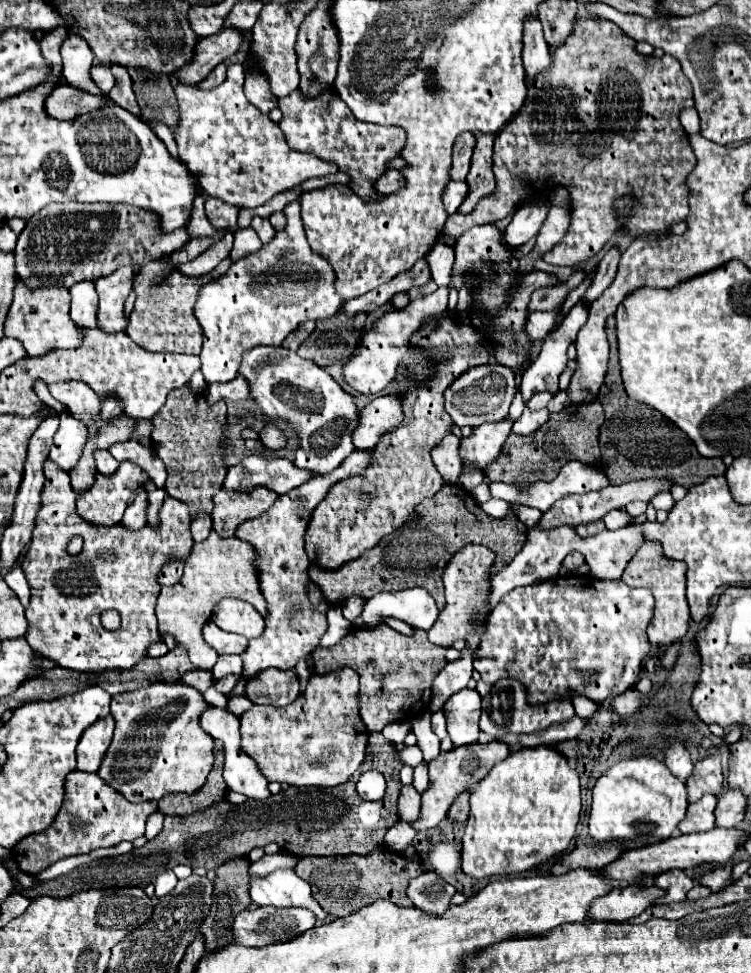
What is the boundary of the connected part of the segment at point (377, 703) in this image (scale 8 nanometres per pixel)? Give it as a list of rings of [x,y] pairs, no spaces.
[[[379,626],[375,630],[351,628],[351,632],[333,648],[315,648],[311,658],[317,674],[335,672],[343,666],[349,666],[359,674],[361,718],[369,732],[381,732],[389,722],[407,718],[417,700],[427,704],[431,700],[431,682],[447,664],[445,648],[431,644],[425,630],[417,630],[413,638],[407,638],[389,626]]]

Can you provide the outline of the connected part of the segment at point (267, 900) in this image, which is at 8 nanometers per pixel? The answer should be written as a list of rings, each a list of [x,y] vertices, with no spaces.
[[[279,868],[269,878],[251,878],[249,894],[257,906],[303,906],[313,910],[319,920],[327,916],[313,900],[309,884],[291,868]]]

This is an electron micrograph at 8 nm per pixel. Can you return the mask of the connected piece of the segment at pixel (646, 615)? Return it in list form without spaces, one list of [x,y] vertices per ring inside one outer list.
[[[565,576],[533,586],[515,588],[489,614],[487,630],[481,636],[473,668],[487,684],[497,684],[503,678],[517,680],[527,690],[527,702],[545,704],[557,698],[571,700],[575,694],[593,702],[623,694],[639,676],[641,662],[649,654],[647,626],[653,618],[655,598],[647,588],[631,588],[625,582],[603,582],[591,576]]]

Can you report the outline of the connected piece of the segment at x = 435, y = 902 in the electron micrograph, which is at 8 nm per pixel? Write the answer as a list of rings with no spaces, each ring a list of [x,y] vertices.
[[[423,870],[409,882],[407,896],[411,902],[429,912],[429,914],[443,914],[449,908],[449,900],[455,894],[455,888],[447,884],[435,870]]]

